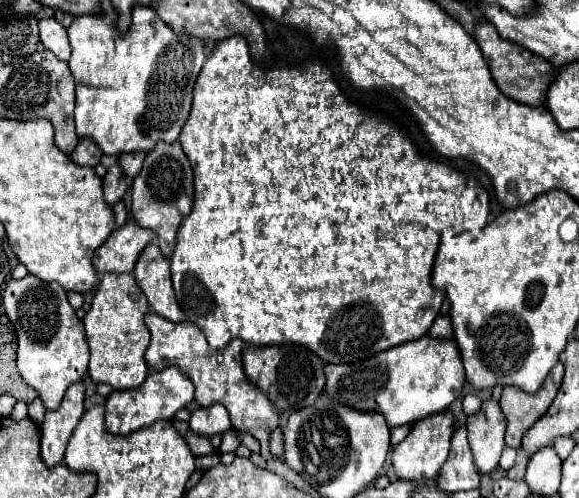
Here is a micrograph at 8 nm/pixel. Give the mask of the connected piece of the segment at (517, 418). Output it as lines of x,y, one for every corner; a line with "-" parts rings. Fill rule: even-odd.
559,362
549,376
545,378
541,390
537,394
527,394
519,388
507,386
503,388
499,406
507,420
507,432
505,432
505,444
511,448
519,448
521,436
527,428
533,426
533,422
543,416
543,412
551,406
559,386
563,380
563,364

